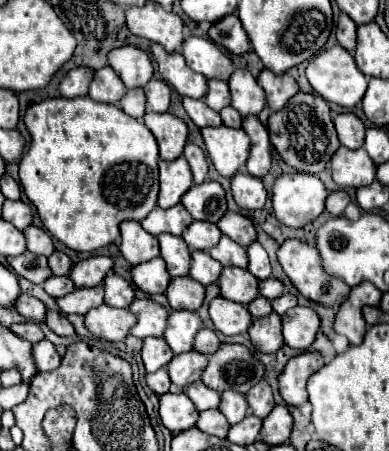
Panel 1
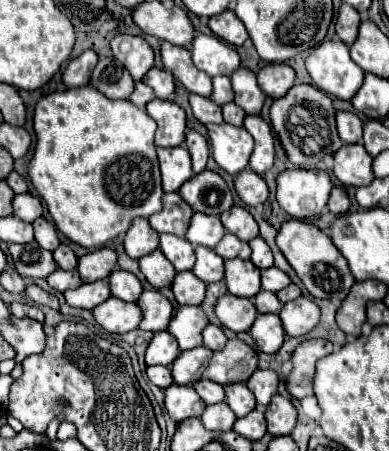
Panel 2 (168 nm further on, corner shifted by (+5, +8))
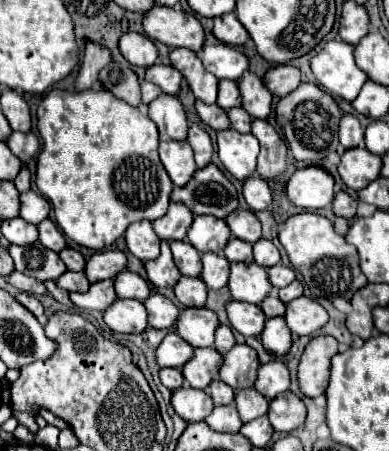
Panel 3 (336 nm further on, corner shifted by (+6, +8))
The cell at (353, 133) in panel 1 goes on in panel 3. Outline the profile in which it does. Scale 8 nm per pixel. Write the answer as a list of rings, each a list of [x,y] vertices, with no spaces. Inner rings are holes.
[[[344,114],[340,120],[340,144],[344,148],[358,148],[364,144],[364,130],[352,114]]]

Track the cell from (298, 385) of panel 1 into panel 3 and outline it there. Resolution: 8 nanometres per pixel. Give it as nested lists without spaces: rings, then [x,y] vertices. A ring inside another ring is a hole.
[[[314,336],[308,342],[298,362],[298,384],[304,396],[314,398],[324,394],[330,376],[330,358],[336,352],[338,342],[332,336]]]

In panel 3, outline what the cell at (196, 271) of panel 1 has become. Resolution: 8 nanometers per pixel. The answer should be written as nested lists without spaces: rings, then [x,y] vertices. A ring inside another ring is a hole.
[[[204,252],[202,254],[202,274],[200,278],[206,282],[208,288],[218,290],[222,286],[226,286],[228,282],[228,260],[222,254],[214,254],[214,252]]]

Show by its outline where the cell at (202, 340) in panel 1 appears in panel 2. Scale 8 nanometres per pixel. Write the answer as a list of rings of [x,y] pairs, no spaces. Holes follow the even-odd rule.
[[[209,324],[205,330],[203,330],[203,344],[209,348],[209,350],[219,350],[223,348],[227,342],[227,336],[223,332],[221,326],[215,326],[215,324]]]

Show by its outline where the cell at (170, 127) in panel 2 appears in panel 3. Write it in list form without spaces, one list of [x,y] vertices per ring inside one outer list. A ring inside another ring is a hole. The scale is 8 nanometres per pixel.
[[[160,94],[150,102],[150,118],[156,122],[158,132],[166,140],[186,140],[188,120],[186,112],[176,96]]]

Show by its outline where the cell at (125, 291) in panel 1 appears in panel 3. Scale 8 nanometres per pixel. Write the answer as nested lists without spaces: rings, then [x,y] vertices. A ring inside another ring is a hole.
[[[124,270],[114,278],[114,286],[116,286],[116,294],[118,298],[134,298],[144,302],[146,296],[150,296],[150,286],[144,278],[140,278],[138,274]]]

